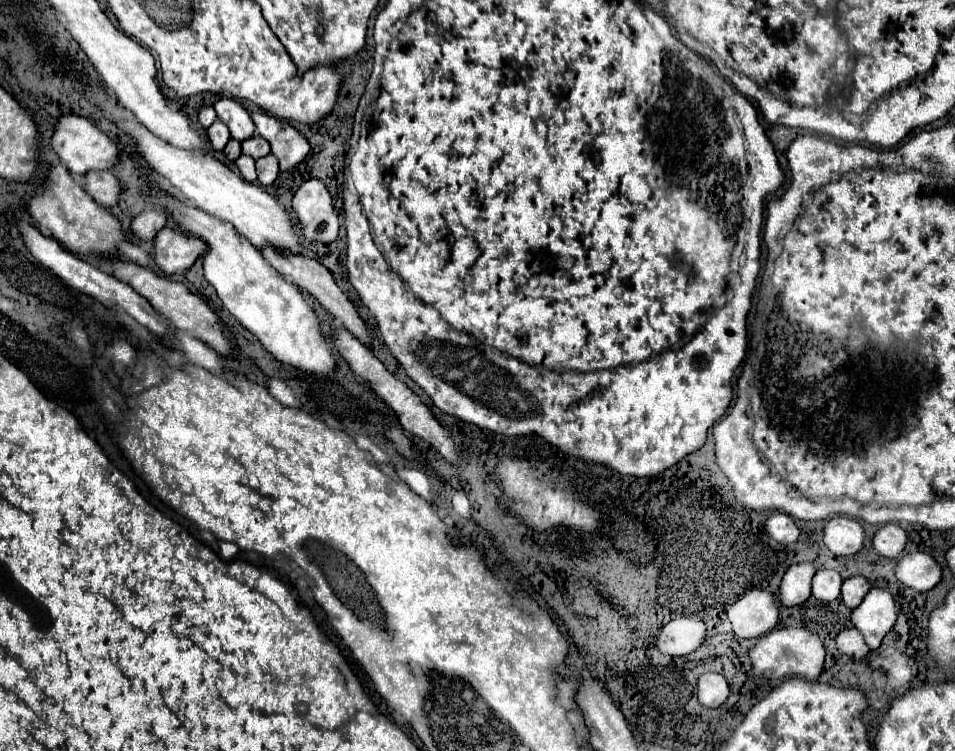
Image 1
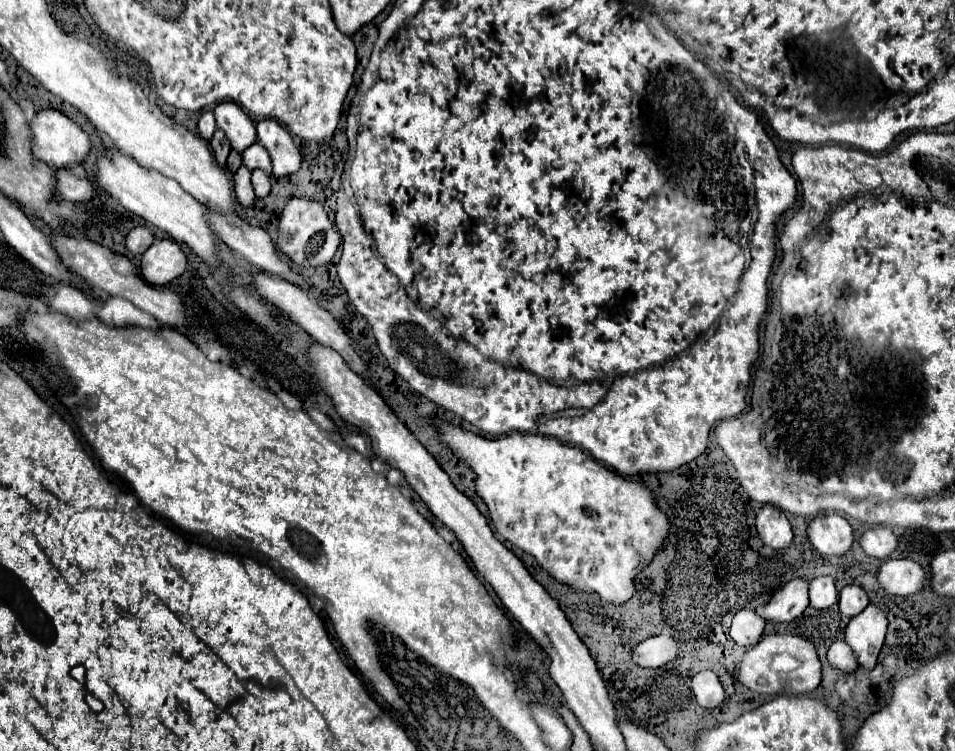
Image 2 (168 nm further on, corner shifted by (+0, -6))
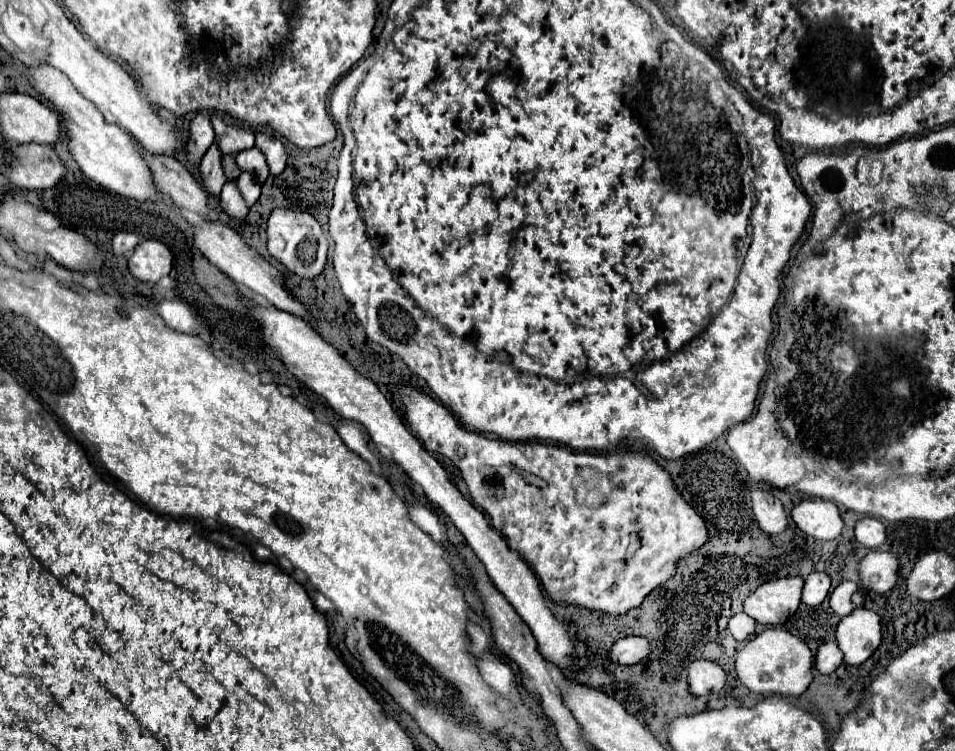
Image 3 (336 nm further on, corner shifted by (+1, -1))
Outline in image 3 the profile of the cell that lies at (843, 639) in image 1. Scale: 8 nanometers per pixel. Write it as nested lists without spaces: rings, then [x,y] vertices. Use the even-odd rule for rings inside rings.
[[[825,643],[825,645],[819,647],[817,657],[815,657],[815,667],[817,667],[819,673],[829,675],[829,673],[833,673],[841,663],[843,663],[843,655],[841,655],[841,649],[839,649],[835,643]]]

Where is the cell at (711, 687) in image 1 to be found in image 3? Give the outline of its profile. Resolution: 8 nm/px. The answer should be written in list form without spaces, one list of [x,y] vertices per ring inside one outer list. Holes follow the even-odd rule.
[[[697,659],[689,665],[689,691],[693,695],[707,695],[711,691],[721,691],[725,685],[725,671],[707,659]]]

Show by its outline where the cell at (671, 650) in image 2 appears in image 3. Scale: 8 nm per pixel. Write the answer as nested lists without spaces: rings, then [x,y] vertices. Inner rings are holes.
[[[625,637],[613,643],[609,657],[617,665],[635,665],[649,653],[649,643],[643,637]]]

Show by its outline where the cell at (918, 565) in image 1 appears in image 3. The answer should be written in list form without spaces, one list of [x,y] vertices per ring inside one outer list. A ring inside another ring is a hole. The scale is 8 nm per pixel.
[[[869,551],[859,561],[859,575],[867,589],[885,593],[897,583],[897,557],[885,551]]]

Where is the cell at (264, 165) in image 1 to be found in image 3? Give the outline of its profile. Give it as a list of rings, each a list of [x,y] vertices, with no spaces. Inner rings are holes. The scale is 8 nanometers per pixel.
[[[241,173],[241,175],[239,175],[237,187],[239,187],[239,193],[243,195],[243,199],[245,199],[245,203],[247,203],[249,207],[251,207],[251,205],[259,199],[259,195],[261,195],[261,183],[257,183],[257,181],[253,179],[253,175],[249,175],[249,173]]]

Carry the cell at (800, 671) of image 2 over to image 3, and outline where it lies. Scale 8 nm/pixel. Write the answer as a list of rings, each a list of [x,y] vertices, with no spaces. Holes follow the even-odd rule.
[[[779,627],[765,629],[761,635],[755,635],[751,641],[747,641],[747,645],[739,651],[735,661],[739,681],[749,691],[759,693],[763,697],[769,697],[769,695],[797,697],[805,693],[805,689],[813,679],[811,667],[813,667],[811,649],[801,639],[797,639],[795,635]]]

